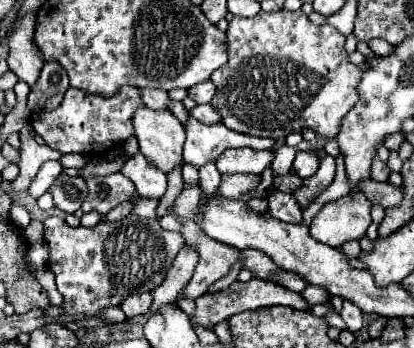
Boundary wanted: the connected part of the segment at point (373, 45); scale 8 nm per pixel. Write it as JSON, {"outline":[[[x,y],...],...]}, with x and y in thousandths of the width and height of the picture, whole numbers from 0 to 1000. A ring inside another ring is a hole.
{"outline":[[[920,109],[891,115],[891,121],[886,121],[886,132],[891,132],[891,144],[896,144],[901,155],[911,155],[911,161],[930,161],[930,155],[940,149],[940,138],[944,138],[944,126],[940,126],[940,121],[930,121],[930,115],[920,115]]]}

